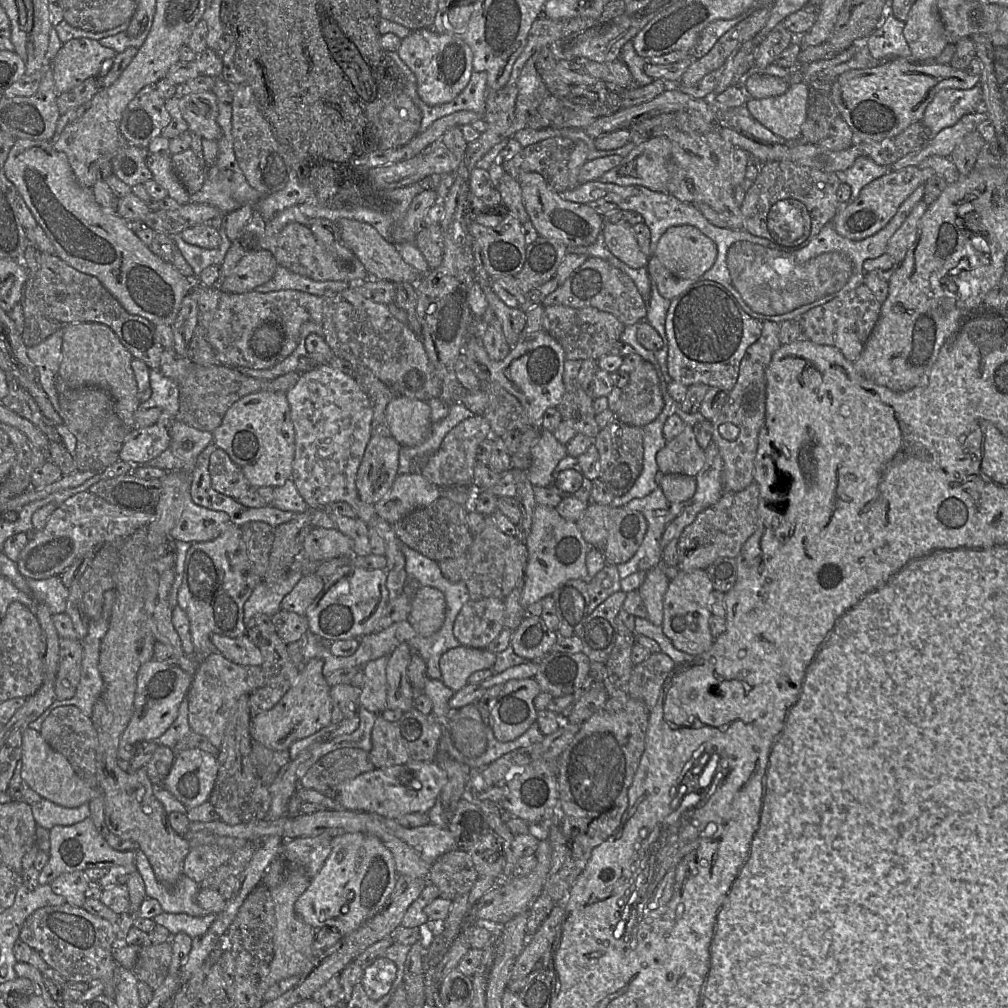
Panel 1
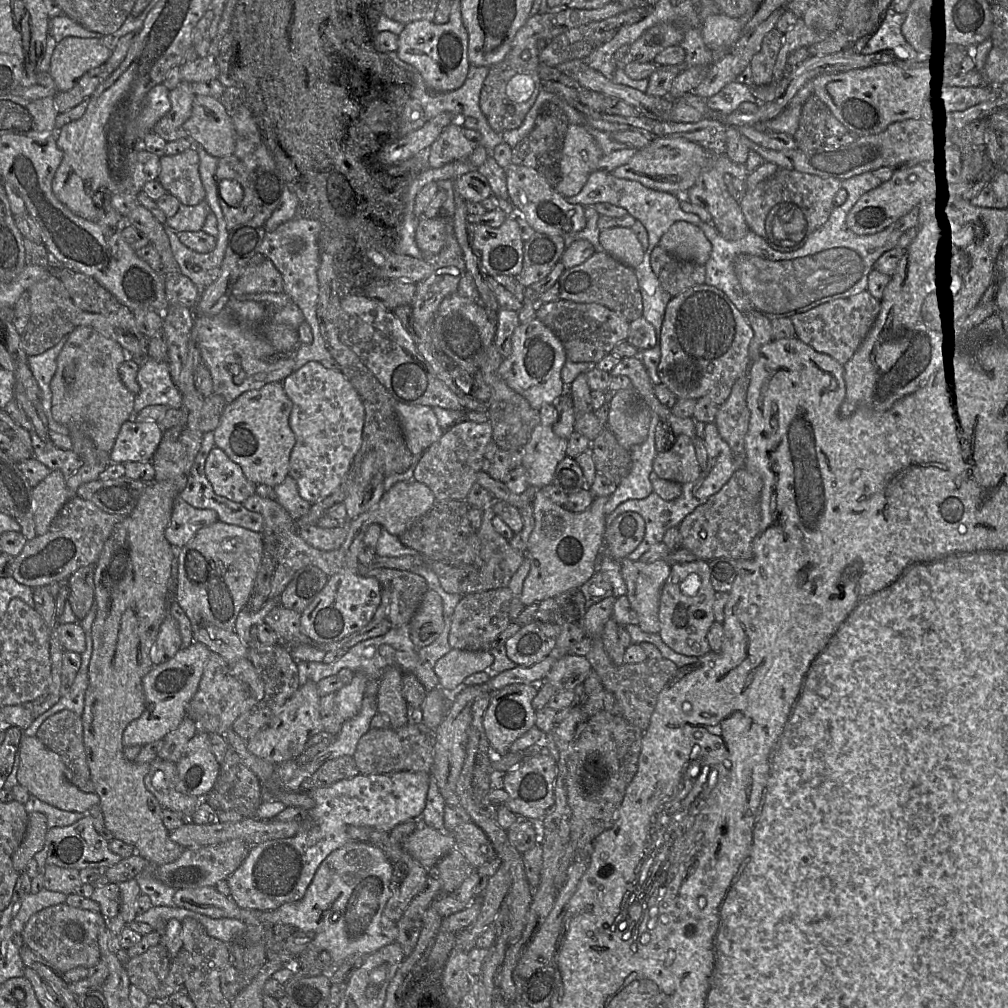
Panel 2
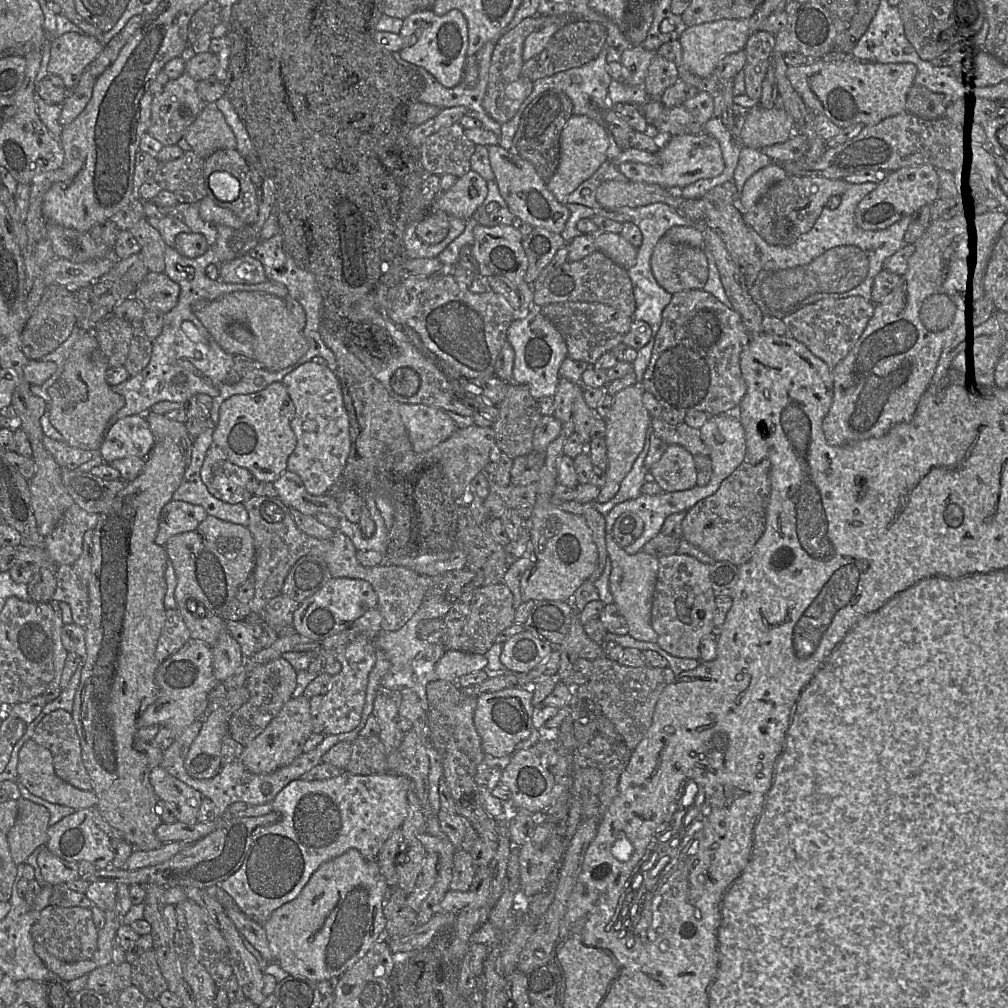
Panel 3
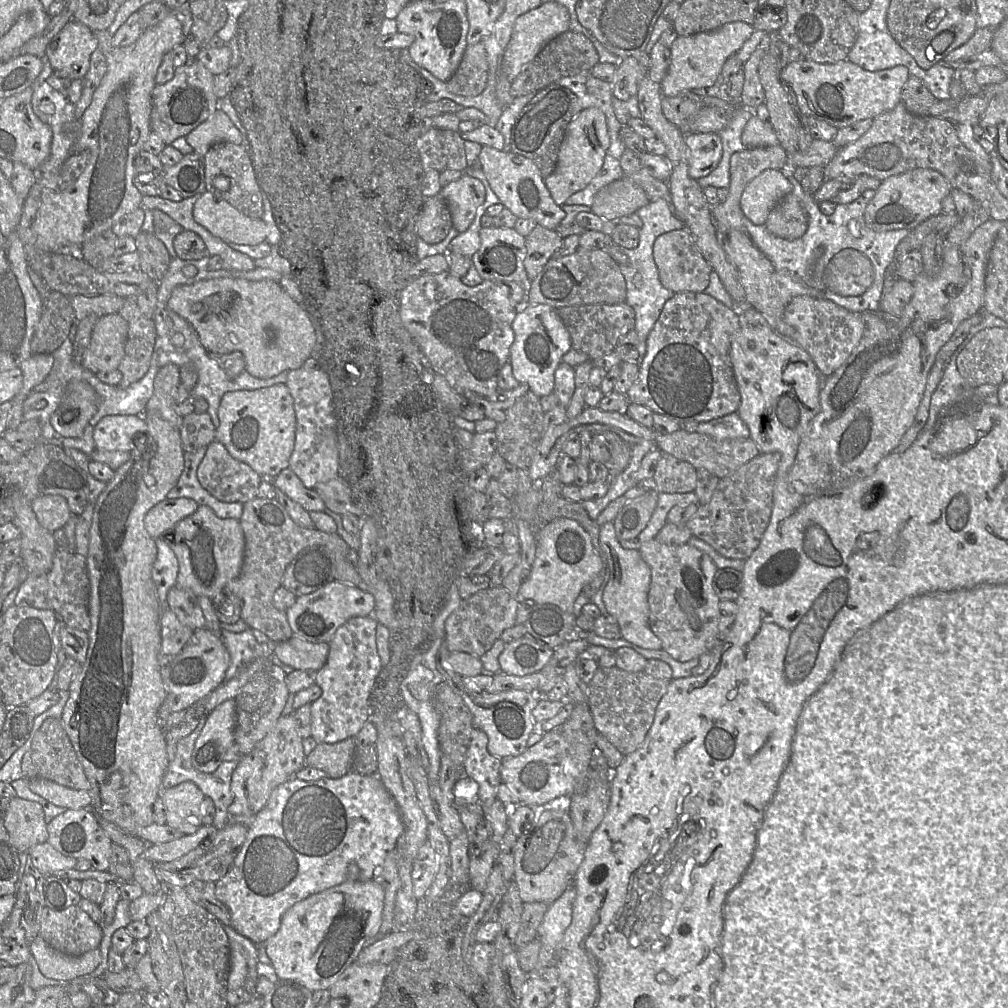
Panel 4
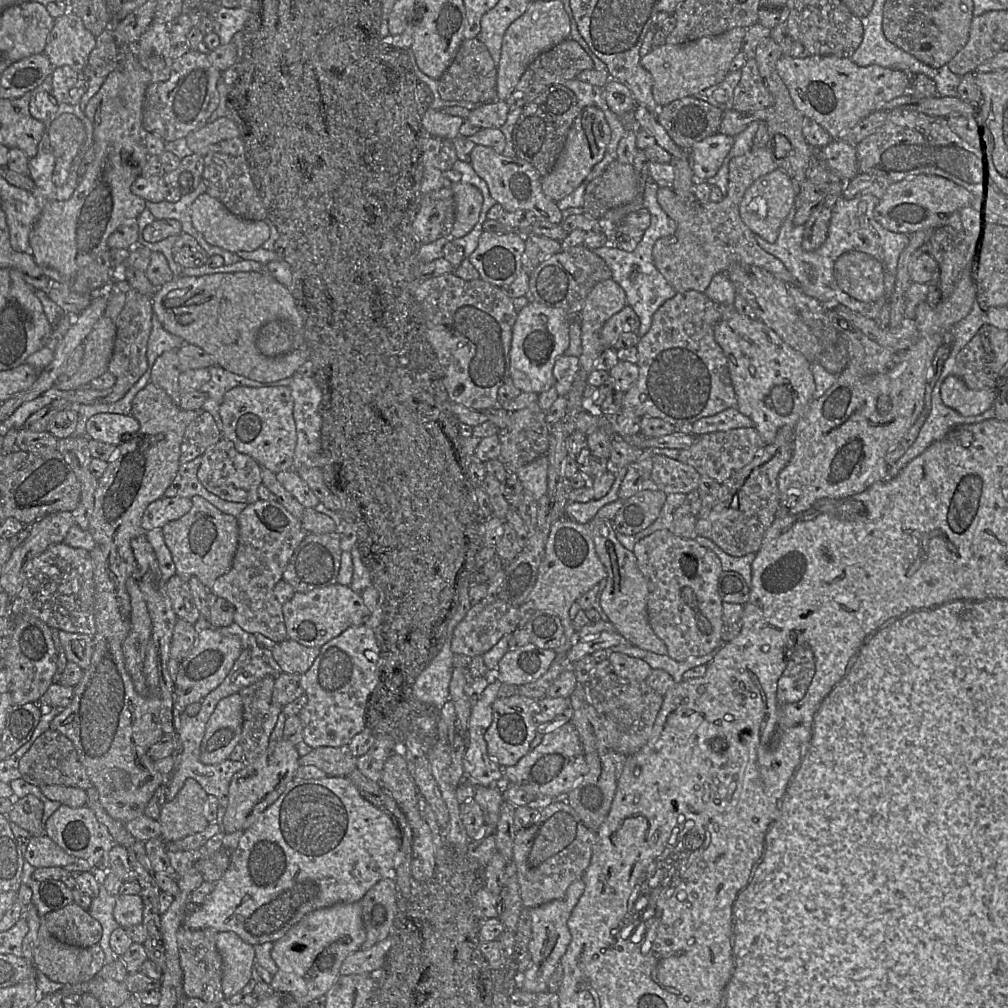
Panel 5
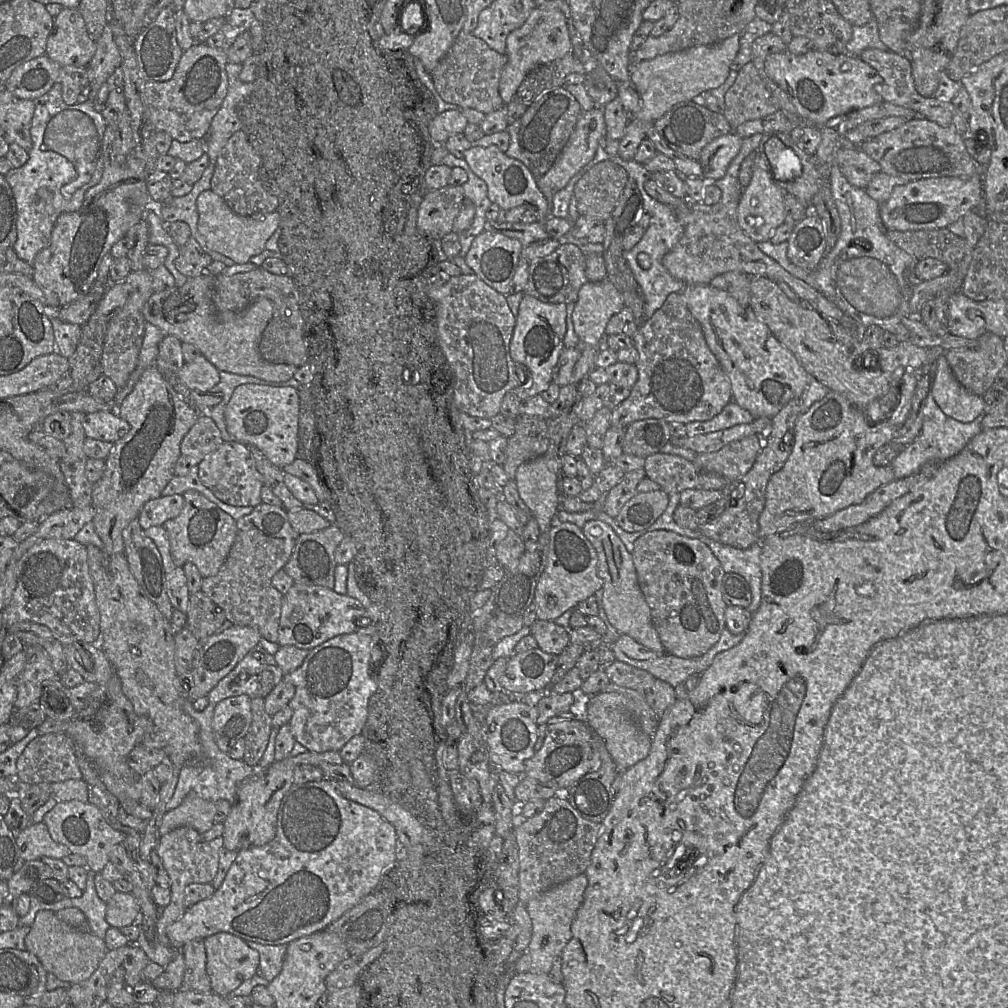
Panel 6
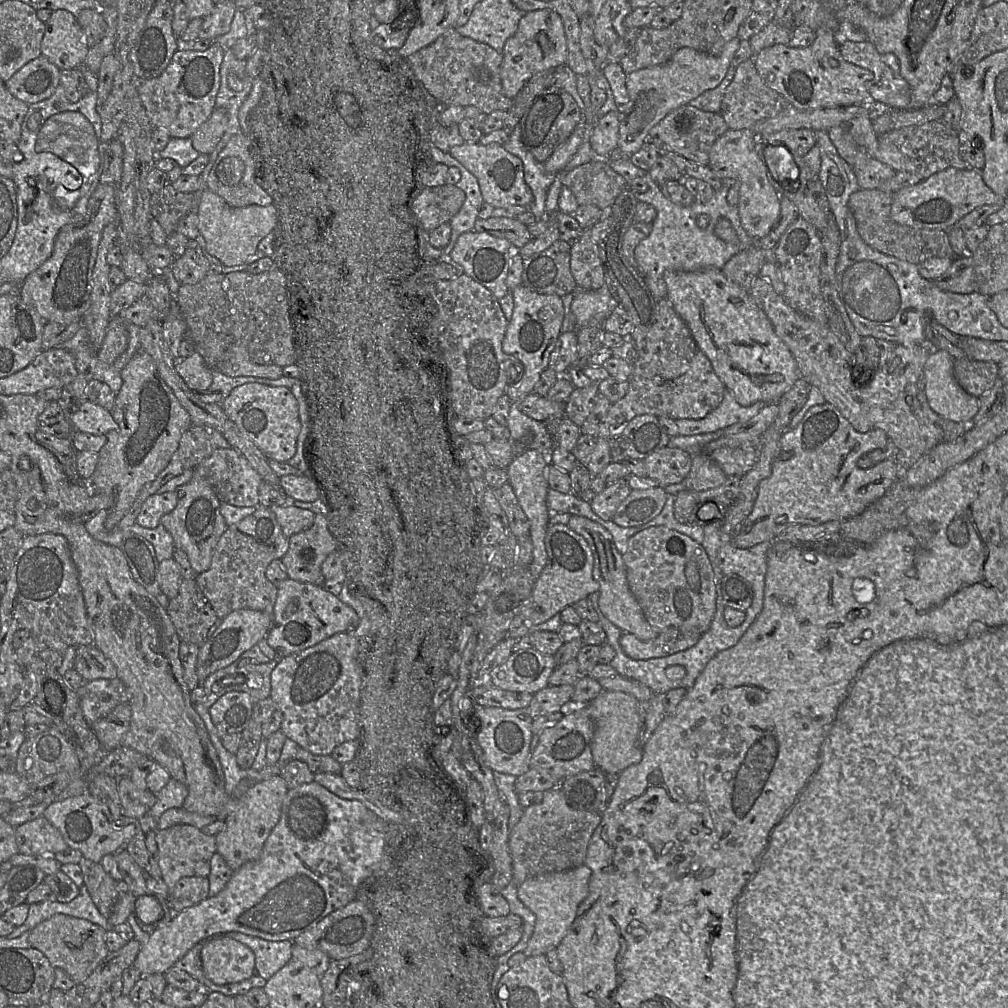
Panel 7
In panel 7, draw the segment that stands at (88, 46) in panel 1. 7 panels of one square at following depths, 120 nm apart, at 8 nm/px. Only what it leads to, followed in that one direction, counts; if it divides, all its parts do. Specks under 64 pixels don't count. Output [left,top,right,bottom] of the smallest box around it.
[41,9,89,71]

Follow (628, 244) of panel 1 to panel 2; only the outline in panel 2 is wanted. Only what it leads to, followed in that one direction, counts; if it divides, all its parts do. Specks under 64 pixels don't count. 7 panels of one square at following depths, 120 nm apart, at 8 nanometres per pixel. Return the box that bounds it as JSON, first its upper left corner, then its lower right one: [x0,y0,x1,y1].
[599,226,644,269]

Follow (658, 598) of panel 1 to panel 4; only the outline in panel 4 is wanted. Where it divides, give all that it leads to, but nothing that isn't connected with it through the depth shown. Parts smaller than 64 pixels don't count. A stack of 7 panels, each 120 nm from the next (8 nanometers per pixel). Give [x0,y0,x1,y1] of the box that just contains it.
[600,522,662,649]

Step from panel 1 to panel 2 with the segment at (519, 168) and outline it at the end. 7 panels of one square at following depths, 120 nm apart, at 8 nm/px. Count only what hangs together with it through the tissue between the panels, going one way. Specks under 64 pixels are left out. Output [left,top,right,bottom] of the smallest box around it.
[511,103,568,188]

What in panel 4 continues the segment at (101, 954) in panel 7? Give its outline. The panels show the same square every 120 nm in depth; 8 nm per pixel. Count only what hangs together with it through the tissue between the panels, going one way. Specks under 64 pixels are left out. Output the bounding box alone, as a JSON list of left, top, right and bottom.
[30,935,101,982]

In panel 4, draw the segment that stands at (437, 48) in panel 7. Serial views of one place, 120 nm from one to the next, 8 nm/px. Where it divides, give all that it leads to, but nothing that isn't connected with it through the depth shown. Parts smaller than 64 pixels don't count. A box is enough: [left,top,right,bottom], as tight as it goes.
[446,41,487,97]

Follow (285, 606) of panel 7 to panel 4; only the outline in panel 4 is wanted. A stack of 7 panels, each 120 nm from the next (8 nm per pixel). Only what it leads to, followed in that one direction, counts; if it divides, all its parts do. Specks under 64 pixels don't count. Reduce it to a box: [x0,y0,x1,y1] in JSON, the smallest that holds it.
[286,581,374,643]

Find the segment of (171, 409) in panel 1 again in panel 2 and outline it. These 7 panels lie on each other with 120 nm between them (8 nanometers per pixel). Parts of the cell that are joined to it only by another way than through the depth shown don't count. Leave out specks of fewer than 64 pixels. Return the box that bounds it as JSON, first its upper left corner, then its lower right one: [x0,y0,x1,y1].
[134,357,182,415]

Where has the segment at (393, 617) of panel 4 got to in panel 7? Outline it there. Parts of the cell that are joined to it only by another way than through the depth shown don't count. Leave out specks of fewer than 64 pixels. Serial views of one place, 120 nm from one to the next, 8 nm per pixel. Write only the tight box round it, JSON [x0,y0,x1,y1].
[194,506,289,619]

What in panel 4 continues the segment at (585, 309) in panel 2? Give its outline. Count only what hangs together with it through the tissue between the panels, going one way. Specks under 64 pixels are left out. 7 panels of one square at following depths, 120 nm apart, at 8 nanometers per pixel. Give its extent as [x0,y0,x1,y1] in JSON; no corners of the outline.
[557,303,635,361]

